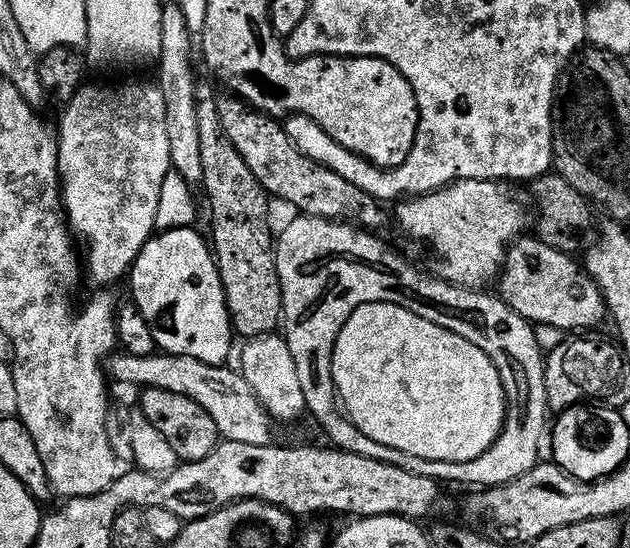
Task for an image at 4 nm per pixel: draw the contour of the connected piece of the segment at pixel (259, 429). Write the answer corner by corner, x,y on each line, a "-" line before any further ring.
119,351
109,361
110,376
112,378
115,376
123,385
177,391
177,395
185,395
185,399
193,399
197,407
205,407
213,423
217,423
220,438
237,443
272,444
272,418
268,417
253,387
245,383
242,372
238,368
227,368
226,364
210,365
201,359
193,359
193,355
177,355
162,351
156,351
144,357

